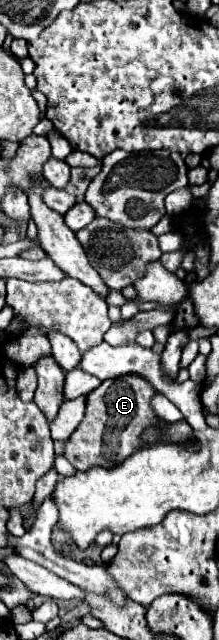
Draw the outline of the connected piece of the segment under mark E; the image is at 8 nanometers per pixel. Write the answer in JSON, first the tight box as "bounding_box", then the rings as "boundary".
{"bounding_box":[64,376,166,470],"boundary":[[[122,376],[120,380],[104,380],[96,390],[88,394],[86,416],[80,426],[72,434],[66,444],[64,456],[78,470],[90,470],[92,466],[112,468],[124,462],[124,458],[132,456],[140,450],[140,434],[148,430],[148,426],[166,426],[150,406],[154,388],[140,376]]]}

